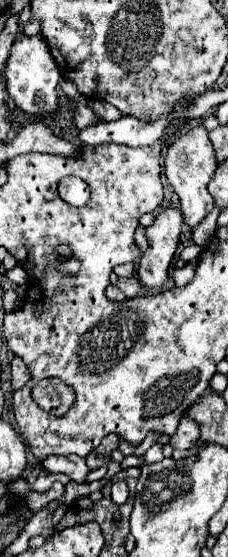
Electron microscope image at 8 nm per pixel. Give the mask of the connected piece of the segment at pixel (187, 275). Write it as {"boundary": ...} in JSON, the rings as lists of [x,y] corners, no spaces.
{"boundary":[[[191,260],[191,262],[187,262],[185,268],[175,270],[175,272],[173,272],[175,284],[177,284],[177,286],[185,286],[185,284],[189,284],[189,282],[193,280],[193,276],[195,276],[195,268],[197,268],[197,260]]]}

